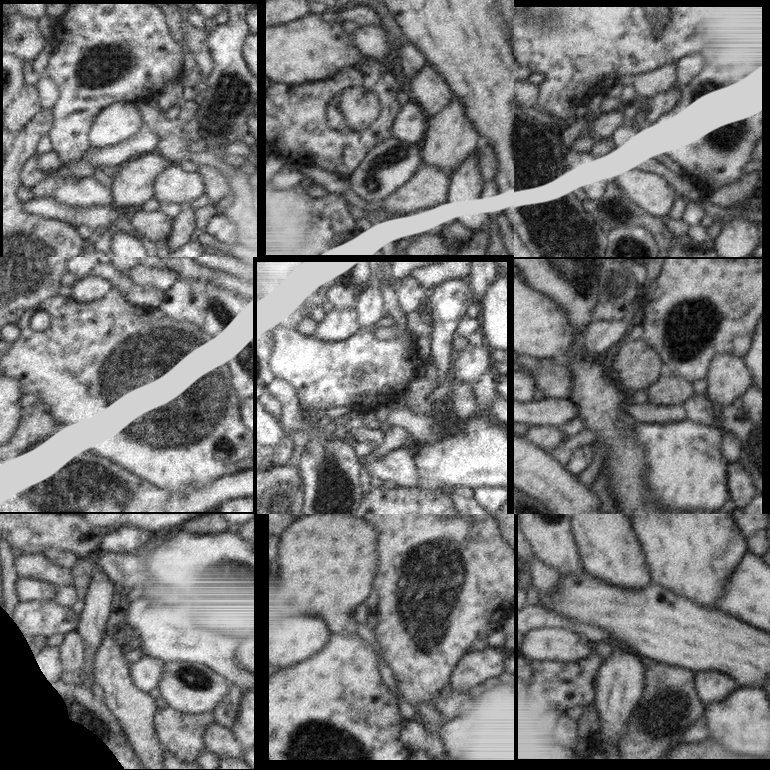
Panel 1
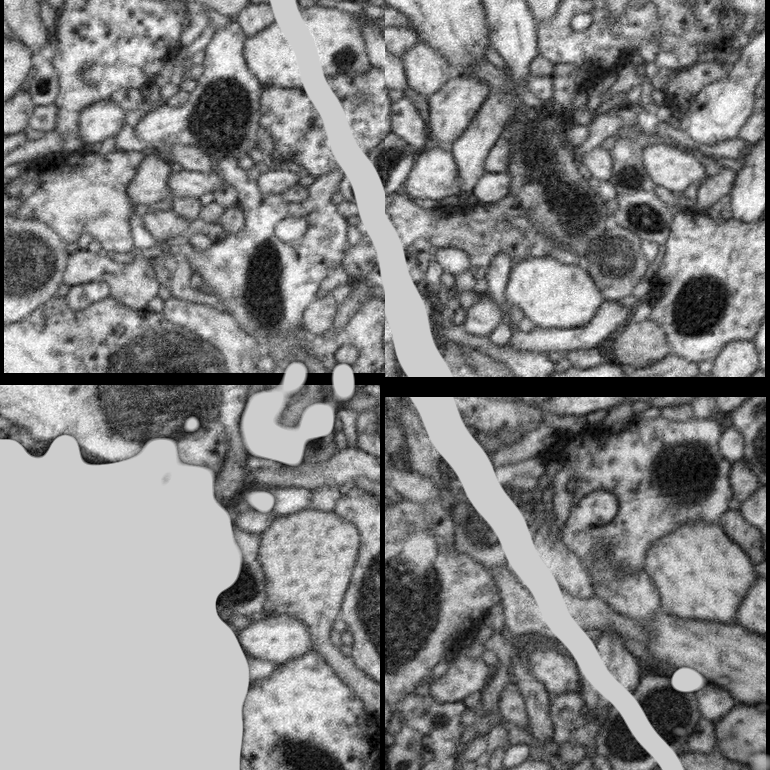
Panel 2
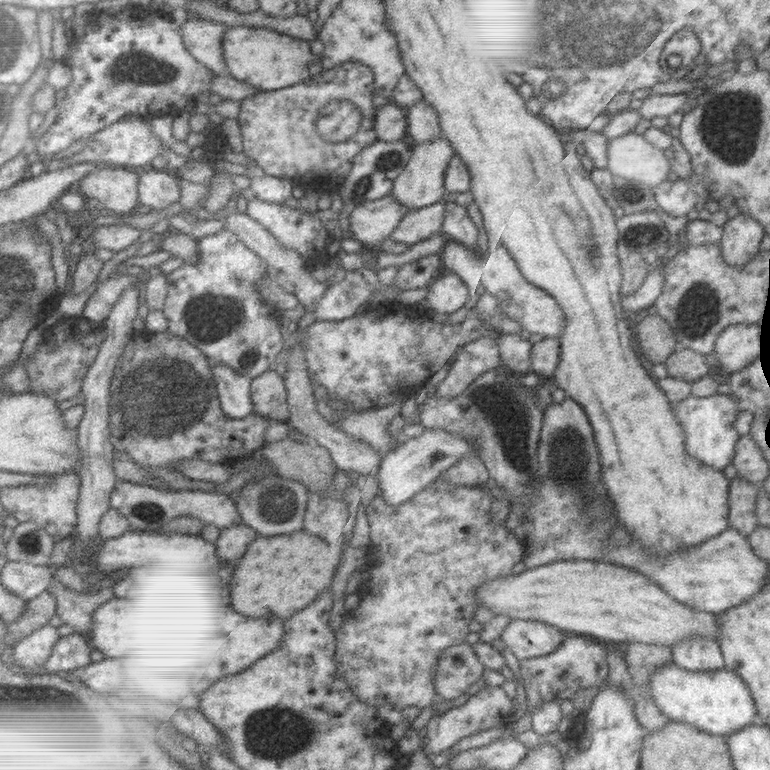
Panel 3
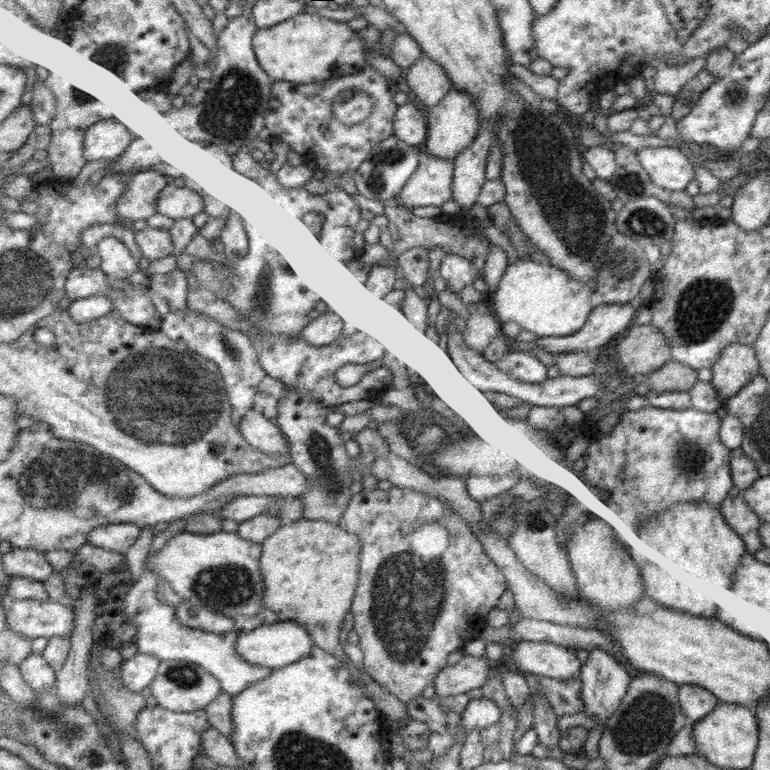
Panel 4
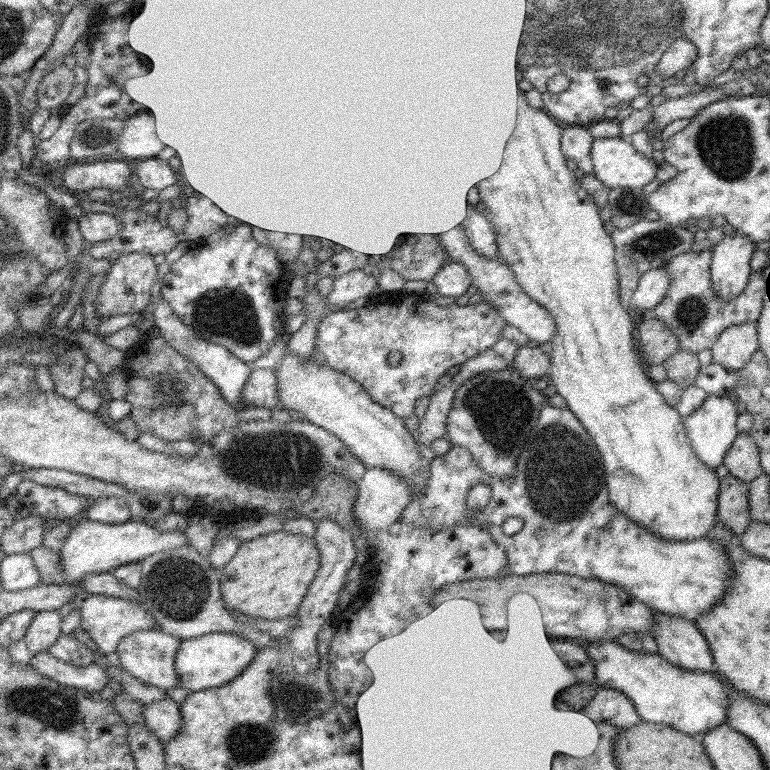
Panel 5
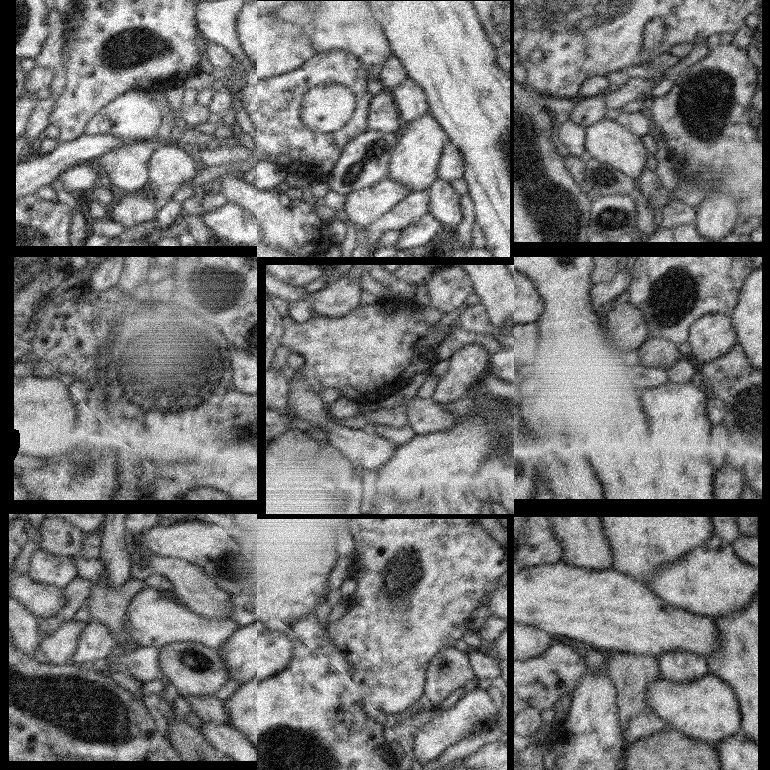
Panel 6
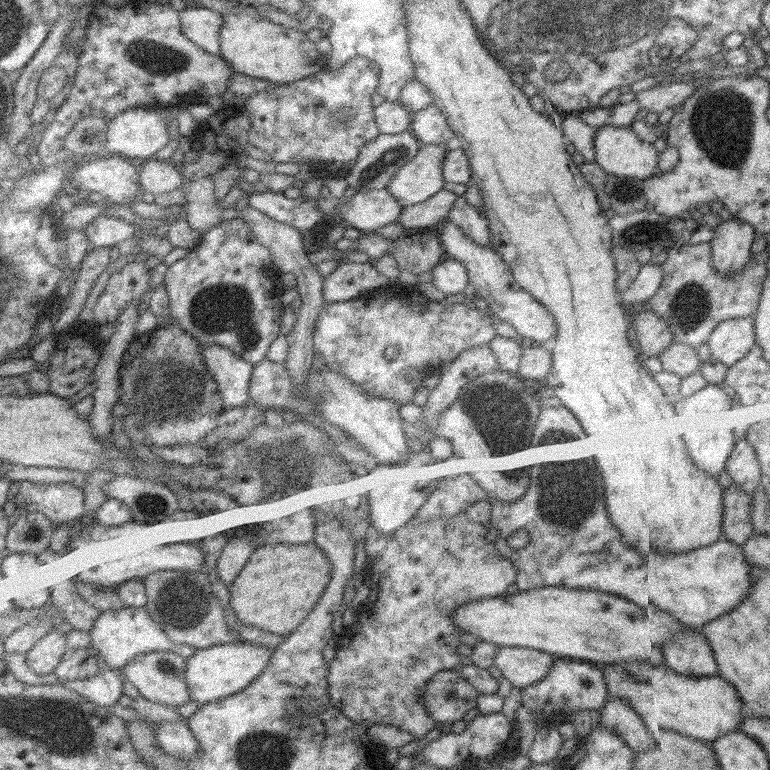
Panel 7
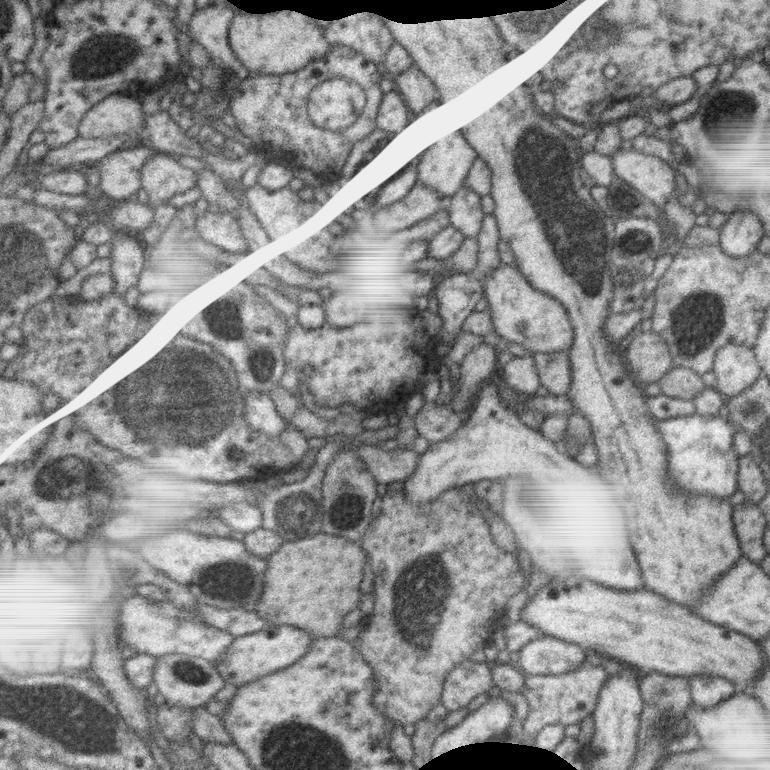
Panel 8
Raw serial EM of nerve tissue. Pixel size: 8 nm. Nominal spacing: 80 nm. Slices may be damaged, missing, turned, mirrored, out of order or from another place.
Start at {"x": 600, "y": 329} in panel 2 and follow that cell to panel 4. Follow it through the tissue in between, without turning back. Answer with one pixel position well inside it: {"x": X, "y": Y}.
{"x": 605, "y": 321}

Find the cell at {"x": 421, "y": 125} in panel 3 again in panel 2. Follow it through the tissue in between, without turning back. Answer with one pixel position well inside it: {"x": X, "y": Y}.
{"x": 425, "y": 70}

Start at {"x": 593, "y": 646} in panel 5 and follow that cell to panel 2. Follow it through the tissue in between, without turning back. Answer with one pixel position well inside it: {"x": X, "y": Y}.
{"x": 746, "y": 734}

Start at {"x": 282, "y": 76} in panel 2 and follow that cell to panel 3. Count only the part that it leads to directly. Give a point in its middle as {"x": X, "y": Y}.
{"x": 268, "y": 60}

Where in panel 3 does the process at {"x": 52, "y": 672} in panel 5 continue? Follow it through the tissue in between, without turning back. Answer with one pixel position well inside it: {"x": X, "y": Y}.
{"x": 106, "y": 676}

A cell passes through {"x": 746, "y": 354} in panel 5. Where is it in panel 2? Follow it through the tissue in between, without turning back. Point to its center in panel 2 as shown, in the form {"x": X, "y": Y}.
{"x": 738, "y": 359}

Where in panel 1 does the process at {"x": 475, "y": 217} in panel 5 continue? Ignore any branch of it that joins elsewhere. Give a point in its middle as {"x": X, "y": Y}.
{"x": 465, "y": 185}

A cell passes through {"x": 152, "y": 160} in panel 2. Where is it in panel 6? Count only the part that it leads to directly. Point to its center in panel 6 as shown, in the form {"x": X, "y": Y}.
{"x": 128, "y": 169}

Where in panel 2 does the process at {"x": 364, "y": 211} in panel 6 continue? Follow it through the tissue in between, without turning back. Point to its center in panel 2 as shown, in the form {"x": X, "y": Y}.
{"x": 434, "y": 175}

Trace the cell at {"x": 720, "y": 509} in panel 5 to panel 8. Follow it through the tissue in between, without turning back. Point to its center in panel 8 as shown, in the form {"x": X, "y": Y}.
{"x": 748, "y": 521}

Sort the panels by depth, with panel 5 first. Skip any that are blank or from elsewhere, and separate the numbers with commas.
5, 7, 3, 6, 8, 1, 4, 2

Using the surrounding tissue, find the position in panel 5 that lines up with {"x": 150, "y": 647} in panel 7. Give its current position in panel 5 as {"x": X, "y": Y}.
{"x": 146, "y": 632}

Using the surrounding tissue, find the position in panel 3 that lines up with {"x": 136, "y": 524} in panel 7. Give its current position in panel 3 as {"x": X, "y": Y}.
{"x": 132, "y": 532}

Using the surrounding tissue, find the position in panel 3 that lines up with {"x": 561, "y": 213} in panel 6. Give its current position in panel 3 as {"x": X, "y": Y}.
{"x": 587, "y": 229}

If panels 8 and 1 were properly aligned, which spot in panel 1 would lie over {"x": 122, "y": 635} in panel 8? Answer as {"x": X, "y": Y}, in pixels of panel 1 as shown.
{"x": 121, "y": 641}

